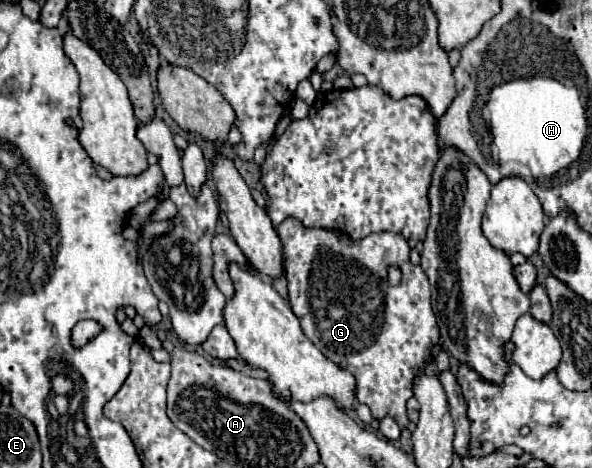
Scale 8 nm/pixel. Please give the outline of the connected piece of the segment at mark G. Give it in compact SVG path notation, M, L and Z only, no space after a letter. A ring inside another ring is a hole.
M286 218L276 232L284 244L290 306L298 316L304 334L328 360L356 378L354 396L372 410L374 418L382 420L390 414L400 426L408 426L406 402L412 398L412 380L416 370L428 360L430 346L438 342L440 336L430 306L428 278L420 266L410 264L408 242L394 232L378 232L362 240L352 240L338 230L306 228L296 218ZM390 266L396 266L402 272L402 280L396 286L388 282Z

